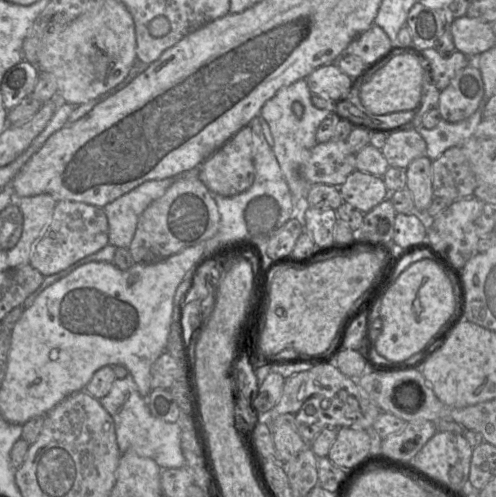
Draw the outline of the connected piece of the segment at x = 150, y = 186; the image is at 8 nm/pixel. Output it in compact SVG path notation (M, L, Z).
M195 167L166 179L147 181L103 207L108 220L109 244L128 249L145 209L176 181L198 176L199 167Z

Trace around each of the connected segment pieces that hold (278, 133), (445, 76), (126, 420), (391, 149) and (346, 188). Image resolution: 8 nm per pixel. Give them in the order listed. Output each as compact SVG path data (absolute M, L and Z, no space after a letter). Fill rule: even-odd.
M299 79L280 89L263 105L258 116L264 118L271 129L274 140L273 151L291 195L296 201L296 211L304 207L304 200L311 186L300 175L300 166L308 158L308 152L318 143L316 141L316 131L320 123L329 116L332 116L331 108L319 109L312 103L312 93L309 90L306 79ZM295 102L300 103L303 107L301 117L297 117L293 111Z
M435 48L422 50L422 53L430 68L433 82L440 92L459 71L470 64L470 59L457 50L450 55L442 55Z
M130 372L123 379L116 378L109 393L98 400L114 420L116 440L121 454L133 451L140 457L153 459L162 469L185 465L179 423L165 422L151 414L147 398L139 393Z
M416 129L388 135L381 149L390 167L406 169L416 158L426 156L426 142Z
M357 169L349 174L339 190L344 202L364 214L390 196L381 176Z

